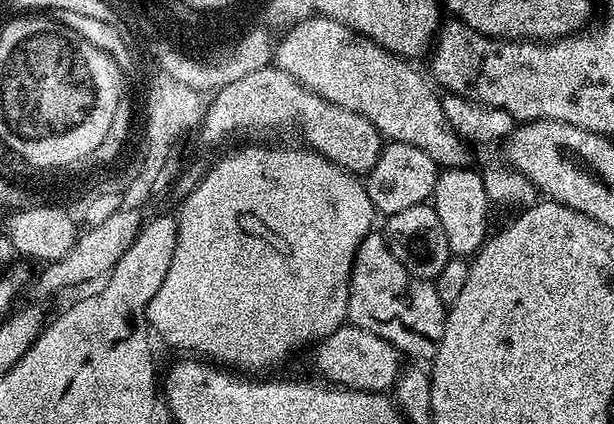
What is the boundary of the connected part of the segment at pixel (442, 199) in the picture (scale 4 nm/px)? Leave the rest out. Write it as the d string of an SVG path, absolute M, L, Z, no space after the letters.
M471 166L450 167L439 172L430 198L432 208L438 213L438 221L442 221L442 230L446 232L446 241L450 245L453 256L472 257L484 246L489 238L488 210L490 204L483 174L472 171Z

